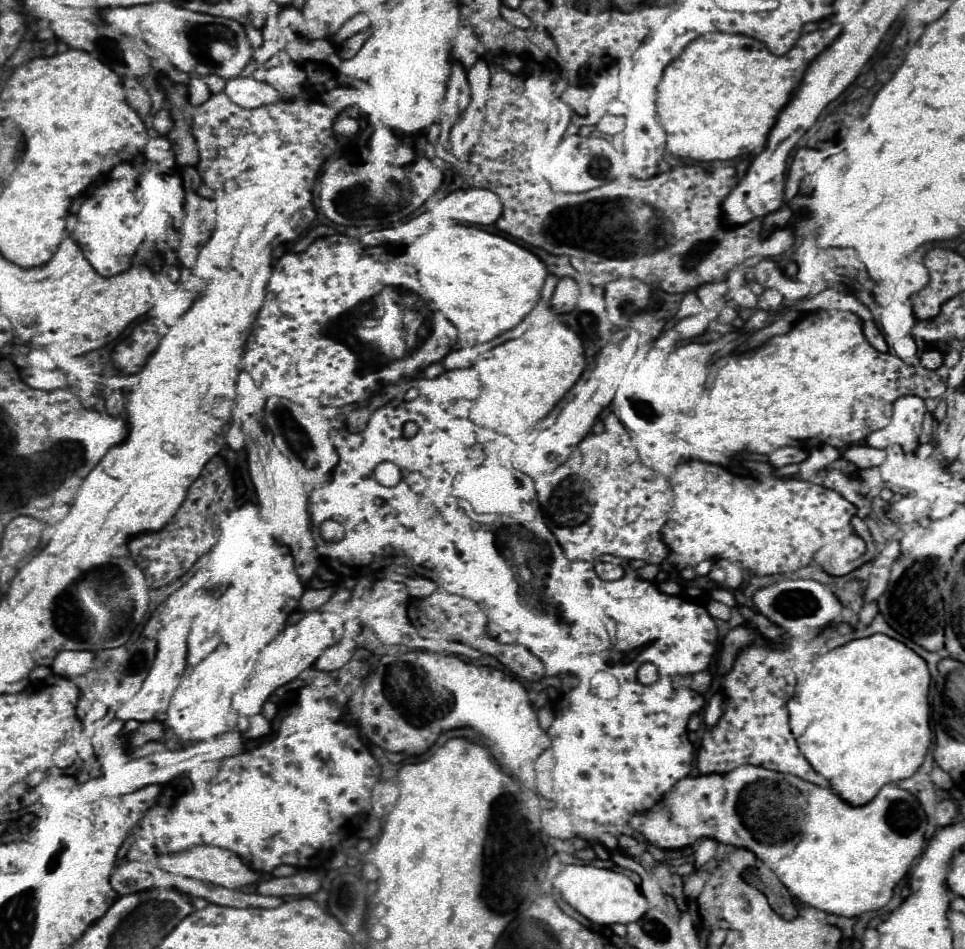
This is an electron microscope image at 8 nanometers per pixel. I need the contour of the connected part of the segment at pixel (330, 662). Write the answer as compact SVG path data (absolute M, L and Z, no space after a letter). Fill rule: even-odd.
M344 636L336 646L330 646L328 650L324 650L324 654L316 660L316 668L318 670L324 670L324 672L332 672L332 670L338 670L342 668L354 654L356 646L354 646L354 640L350 636Z

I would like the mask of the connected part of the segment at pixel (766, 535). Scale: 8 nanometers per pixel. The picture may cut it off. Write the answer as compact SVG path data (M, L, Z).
M702 460L679 462L670 468L670 474L665 478L672 486L674 496L670 504L670 518L662 530L662 542L668 546L670 562L682 580L694 580L696 564L706 558L744 562L744 566L758 576L796 572L798 568L808 566L822 546L848 538L852 532L850 520L856 516L856 506L838 492L798 478L738 476L724 470L724 466Z

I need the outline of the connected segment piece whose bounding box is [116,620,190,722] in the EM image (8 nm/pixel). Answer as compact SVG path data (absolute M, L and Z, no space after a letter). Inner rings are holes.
M174 620L158 632L158 636L156 636L158 654L156 654L156 660L150 668L150 674L144 680L140 692L116 712L118 718L136 720L136 722L164 722L166 720L168 702L170 702L170 698L172 698L172 694L174 694L176 686L180 684L180 678L186 670L186 638L188 638L188 632L190 632L190 628L182 620Z

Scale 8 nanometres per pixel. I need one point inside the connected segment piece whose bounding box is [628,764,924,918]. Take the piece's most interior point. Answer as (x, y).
(846, 860)

